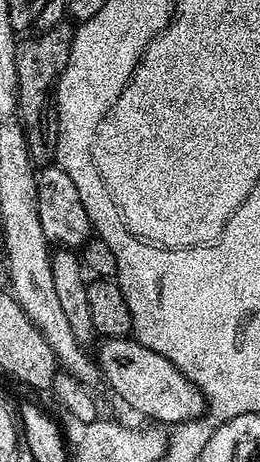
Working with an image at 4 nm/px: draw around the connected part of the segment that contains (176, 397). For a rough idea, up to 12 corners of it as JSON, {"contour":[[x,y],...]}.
{"contour":[[132,336],[95,352],[104,384],[165,427],[206,412],[201,388]]}

